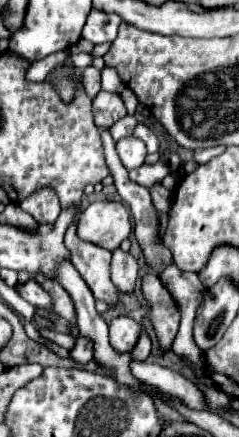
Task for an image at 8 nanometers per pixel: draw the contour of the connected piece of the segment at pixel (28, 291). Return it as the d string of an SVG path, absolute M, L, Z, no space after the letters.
M28 280L24 286L18 286L18 294L28 300L32 306L48 310L54 314L54 306L52 306L52 298L50 294L36 282L36 280Z

